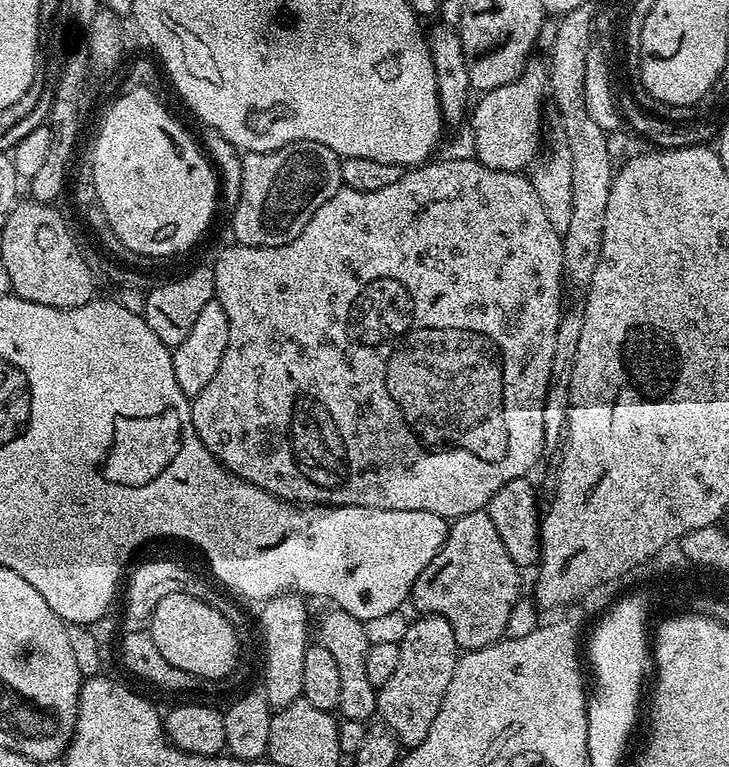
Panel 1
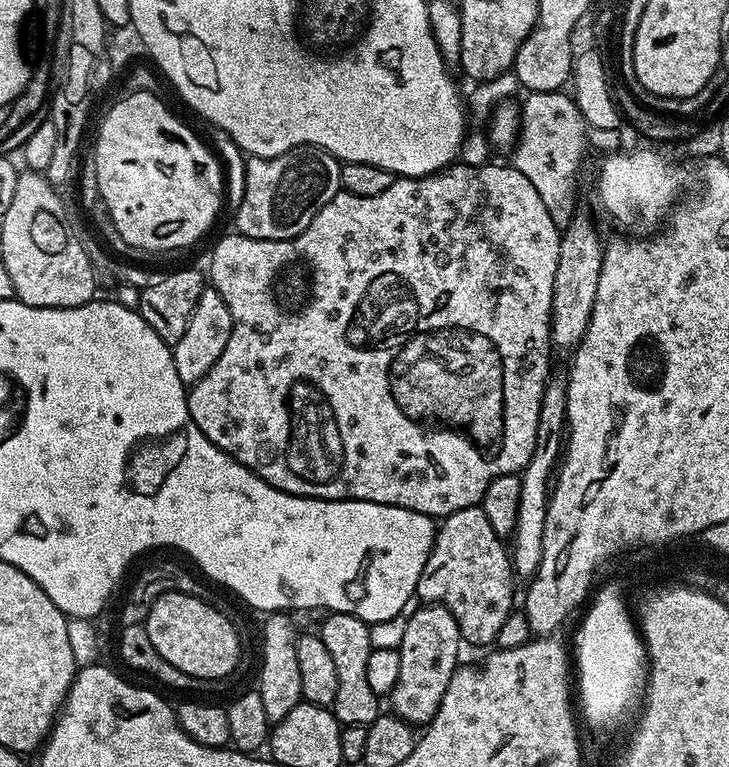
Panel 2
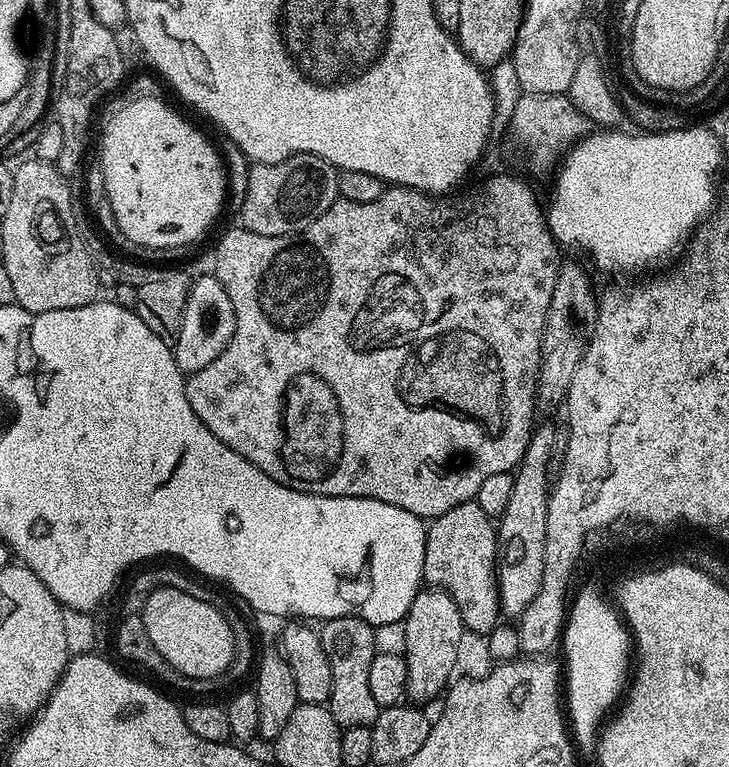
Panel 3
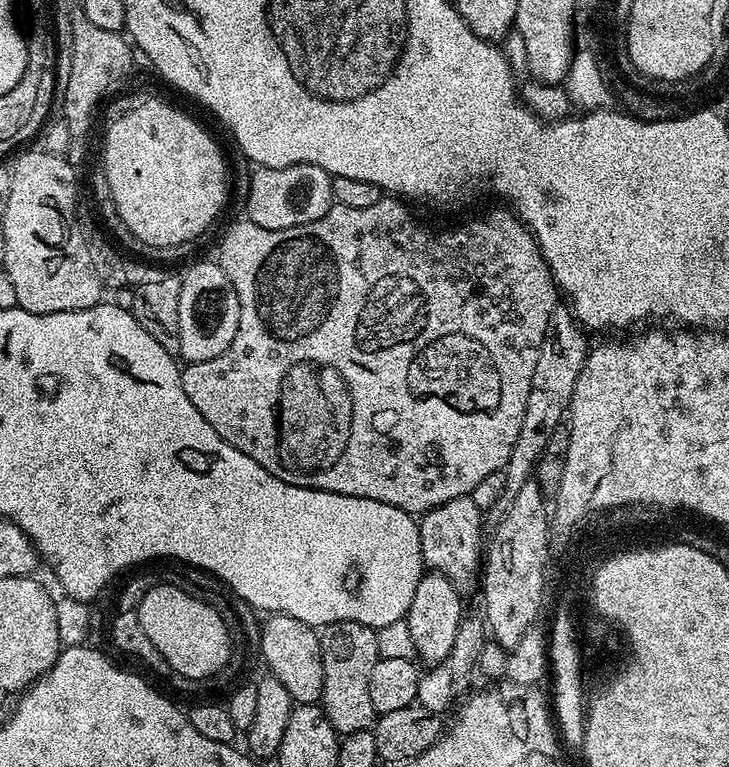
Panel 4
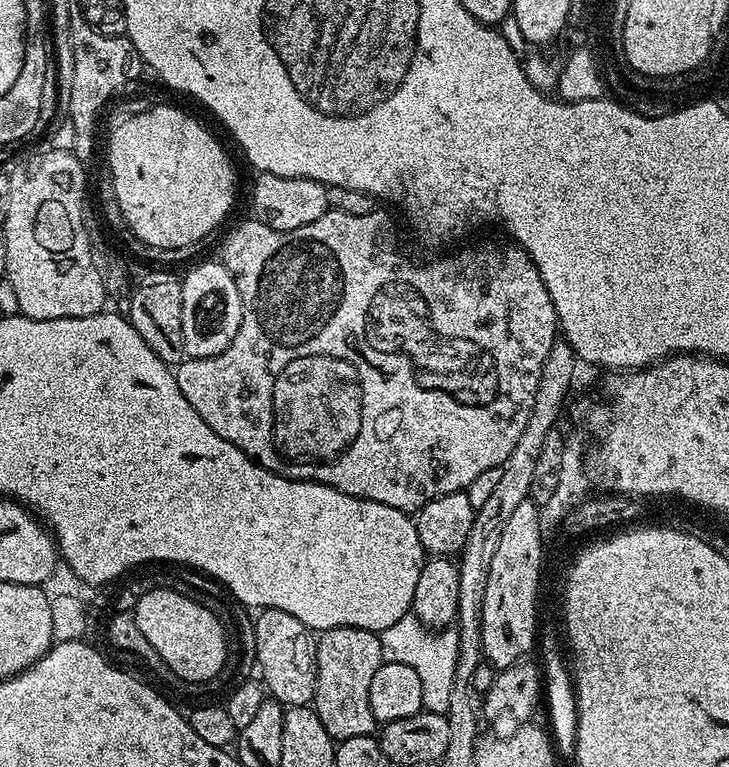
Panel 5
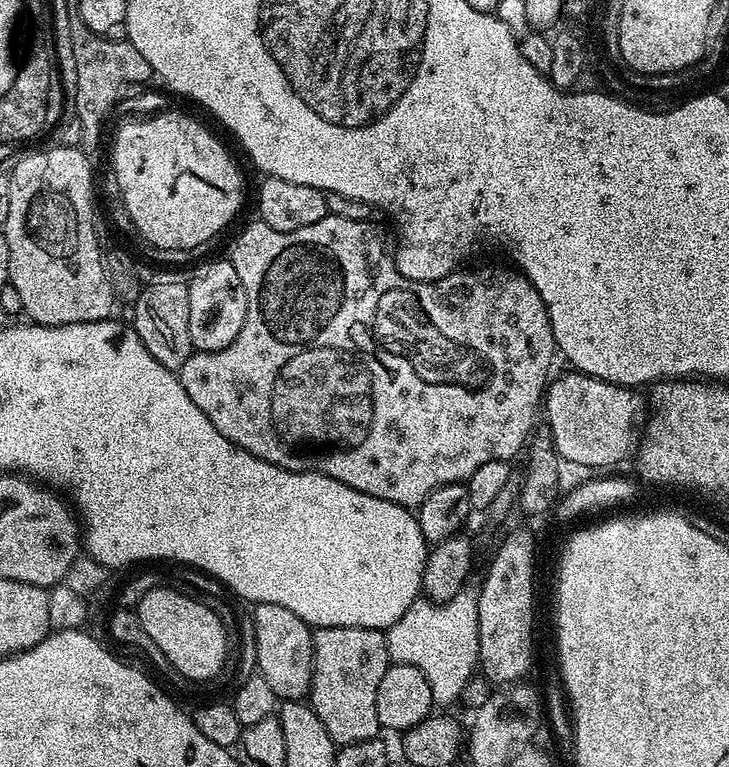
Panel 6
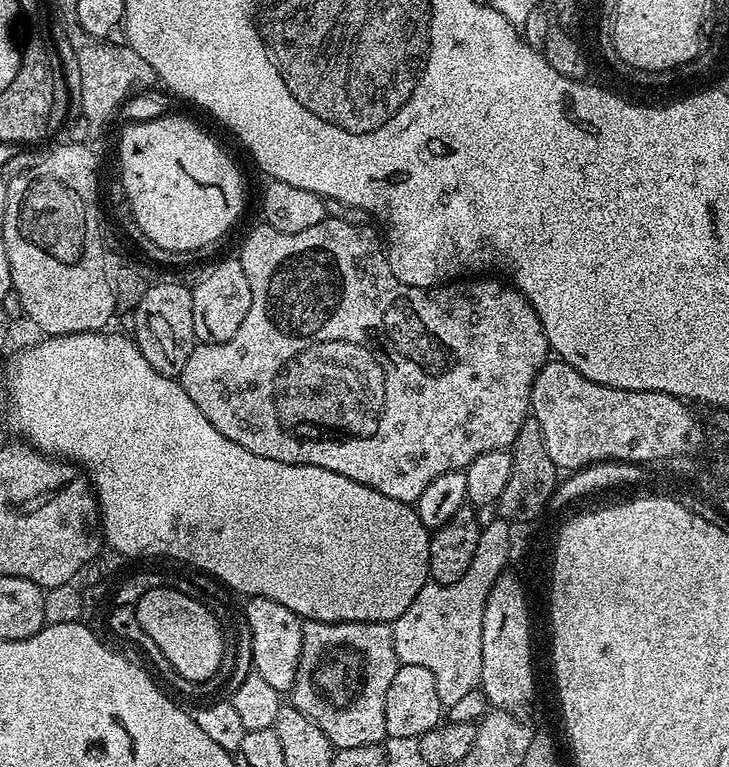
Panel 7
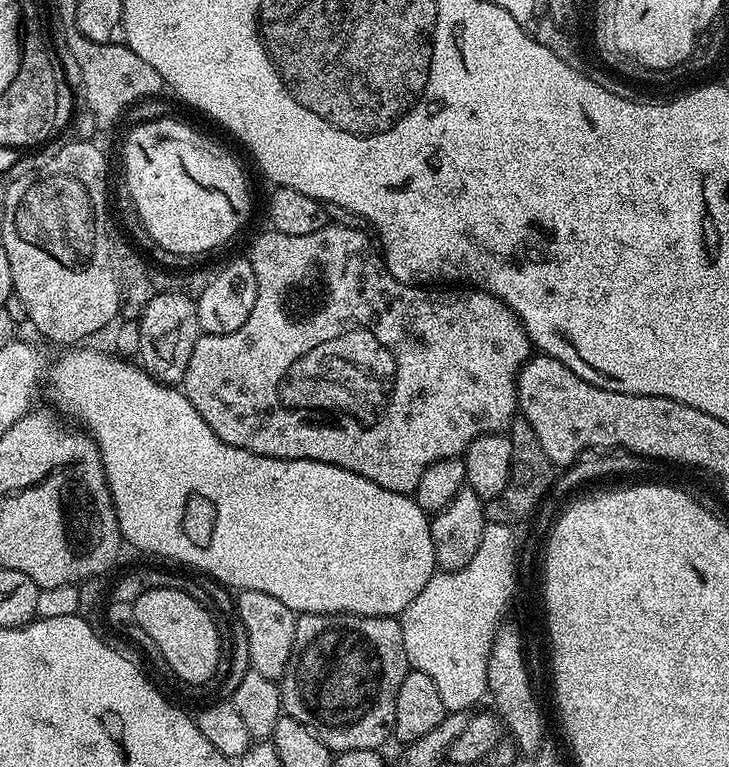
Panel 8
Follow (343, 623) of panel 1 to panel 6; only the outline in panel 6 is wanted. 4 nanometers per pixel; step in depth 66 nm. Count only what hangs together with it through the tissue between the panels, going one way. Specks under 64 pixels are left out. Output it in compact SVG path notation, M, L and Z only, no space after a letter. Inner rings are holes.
M334 626L313 631L312 689L307 699L337 745L375 740L381 735L378 682L389 663L388 637L381 629Z

